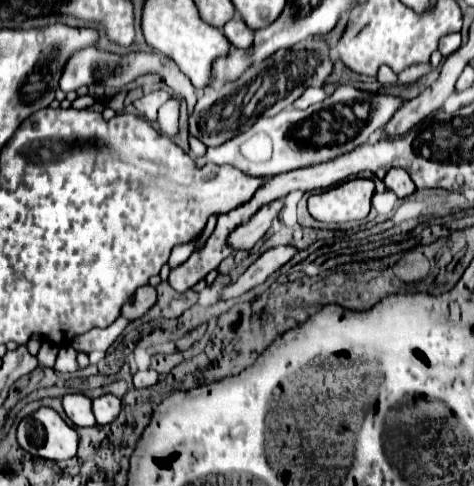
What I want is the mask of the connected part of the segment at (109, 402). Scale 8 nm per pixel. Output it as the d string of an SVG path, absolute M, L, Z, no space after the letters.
M105 394L97 400L93 400L93 414L99 426L107 426L121 414L121 400L113 394Z

